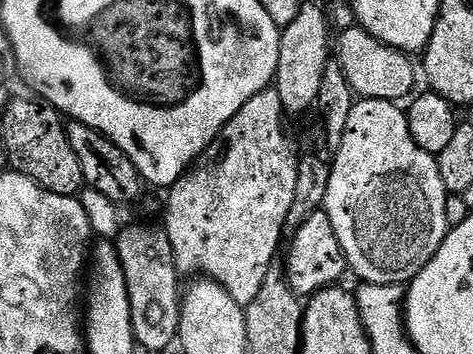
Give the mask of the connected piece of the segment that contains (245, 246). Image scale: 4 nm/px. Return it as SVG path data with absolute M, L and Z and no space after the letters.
M274 87L263 89L261 93L254 95L254 99L250 99L250 103L246 103L246 107L242 107L242 111L238 111L238 115L234 115L234 119L230 119L230 123L226 123L226 127L222 127L222 131L208 144L204 154L194 161L192 167L187 169L167 190L168 206L164 209L162 228L168 232L170 247L174 251L174 259L176 260L176 272L181 275L196 273L192 275L203 275L207 280L216 281L230 295L230 299L234 299L234 303L245 307L254 303L258 291L262 291L262 279L266 279L266 275L274 267L275 261L272 260L275 259L276 252L279 249L281 252L282 242L286 237L290 207L294 203L294 190L298 183L300 158L298 156L298 145L295 145L288 138L288 133L284 130L284 120L286 120L286 114L282 107L282 99L278 99L278 91Z

